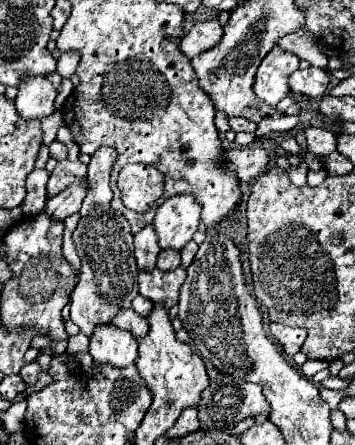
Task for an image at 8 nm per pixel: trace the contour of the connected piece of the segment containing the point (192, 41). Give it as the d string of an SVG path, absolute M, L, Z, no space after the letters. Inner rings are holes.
M218 19L196 23L196 25L188 31L188 35L182 39L180 51L182 51L188 59L194 59L194 57L206 53L208 49L216 47L216 45L222 41L222 35L224 35L224 31L222 31Z

